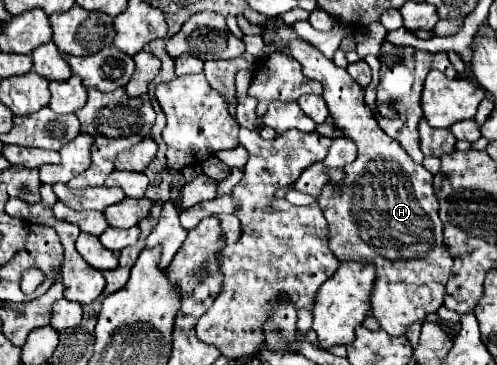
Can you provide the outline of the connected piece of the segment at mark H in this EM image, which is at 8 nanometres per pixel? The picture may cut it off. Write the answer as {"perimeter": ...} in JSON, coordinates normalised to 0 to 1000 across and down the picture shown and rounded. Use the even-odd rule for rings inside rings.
{"perimeter":[[[537,49],[529,66],[529,110],[549,126],[553,137],[573,142],[577,153],[594,159],[606,175],[606,192],[618,214],[630,214],[650,230],[650,268],[662,290],[666,318],[674,323],[674,340],[690,356],[690,373],[706,378],[718,405],[718,438],[710,449],[694,455],[694,493],[690,504],[670,521],[666,499],[654,510],[654,521],[642,537],[642,564],[650,575],[650,592],[662,614],[662,674],[670,696],[694,718],[694,712],[722,712],[722,718],[751,718],[759,734],[759,767],[751,789],[751,866],[763,877],[767,899],[783,910],[787,921],[815,921],[823,893],[835,882],[855,882],[859,860],[879,855],[879,844],[891,833],[895,784],[911,734],[911,707],[891,674],[891,619],[879,592],[879,542],[871,532],[871,477],[863,477],[847,449],[835,449],[791,378],[783,378],[767,351],[759,345],[755,318],[742,307],[742,296],[730,279],[730,241],[698,203],[694,186],[682,186],[670,164],[654,159],[630,121],[614,115],[594,82],[577,66],[569,66],[557,49]],[[771,696],[807,696],[803,707],[787,712]],[[811,696],[855,696],[851,707],[811,707]]]}

